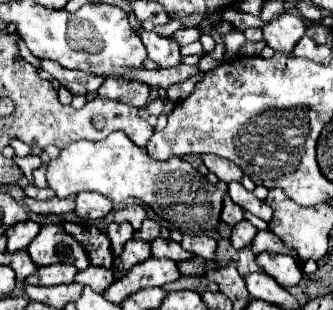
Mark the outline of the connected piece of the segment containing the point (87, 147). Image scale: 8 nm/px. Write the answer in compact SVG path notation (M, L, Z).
M113 132L109 138L99 142L77 140L63 148L61 156L51 160L47 168L47 182L59 198L89 190L107 196L115 204L129 198L141 200L151 206L157 216L185 234L215 230L221 222L223 196L227 194L225 184L211 184L205 174L195 170L187 160L153 160L145 148L135 146L123 132Z

